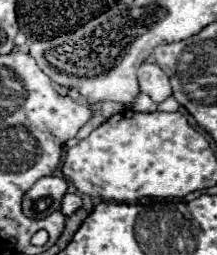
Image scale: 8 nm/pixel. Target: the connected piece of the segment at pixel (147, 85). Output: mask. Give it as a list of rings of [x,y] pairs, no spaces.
[[[152,61],[142,63],[142,67],[138,69],[138,83],[140,83],[140,91],[146,93],[156,103],[160,103],[172,95],[168,75]]]

